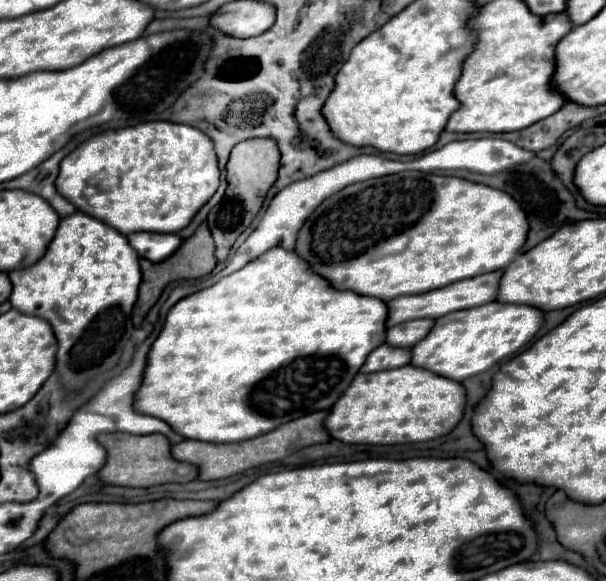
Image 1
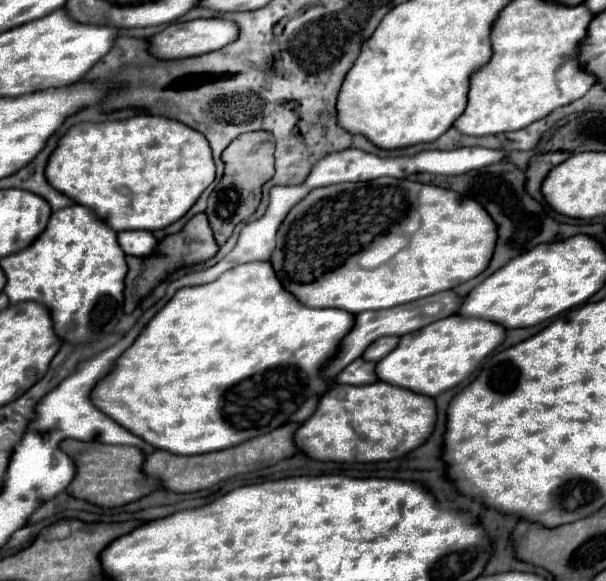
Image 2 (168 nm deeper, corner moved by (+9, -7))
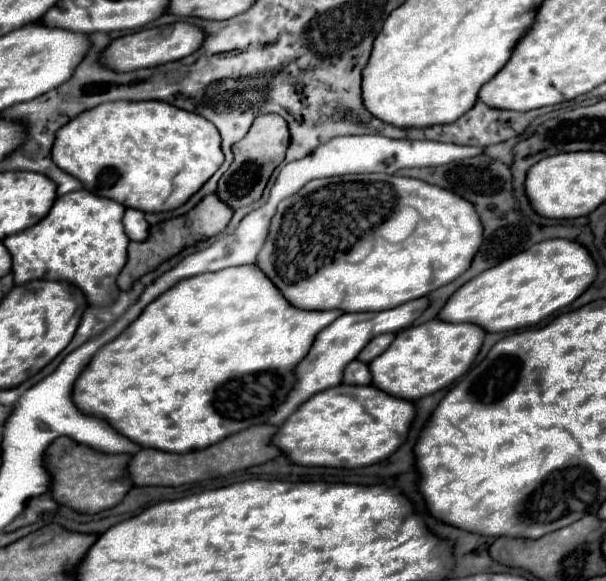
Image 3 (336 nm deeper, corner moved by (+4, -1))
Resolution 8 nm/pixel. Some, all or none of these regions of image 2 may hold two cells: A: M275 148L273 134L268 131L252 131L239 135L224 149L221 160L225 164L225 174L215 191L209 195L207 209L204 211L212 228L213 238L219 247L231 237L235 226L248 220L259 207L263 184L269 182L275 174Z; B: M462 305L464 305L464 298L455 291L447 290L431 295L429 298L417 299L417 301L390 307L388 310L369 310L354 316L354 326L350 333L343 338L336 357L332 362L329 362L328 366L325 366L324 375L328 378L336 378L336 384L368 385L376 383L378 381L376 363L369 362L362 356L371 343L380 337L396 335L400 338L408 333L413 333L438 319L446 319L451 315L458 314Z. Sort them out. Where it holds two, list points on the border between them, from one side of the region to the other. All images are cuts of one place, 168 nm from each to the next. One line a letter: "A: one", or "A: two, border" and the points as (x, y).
A: one
B: two, border (361, 356), (350, 362), (336, 377)

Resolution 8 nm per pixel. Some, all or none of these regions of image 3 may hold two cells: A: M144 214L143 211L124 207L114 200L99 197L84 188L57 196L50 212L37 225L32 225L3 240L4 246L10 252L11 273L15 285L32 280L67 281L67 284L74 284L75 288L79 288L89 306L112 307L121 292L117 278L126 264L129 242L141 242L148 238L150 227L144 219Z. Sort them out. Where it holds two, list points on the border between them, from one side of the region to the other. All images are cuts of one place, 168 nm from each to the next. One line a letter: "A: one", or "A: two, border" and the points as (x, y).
A: two, border (126, 207), (123, 212), (122, 223), (125, 234), (131, 240)

